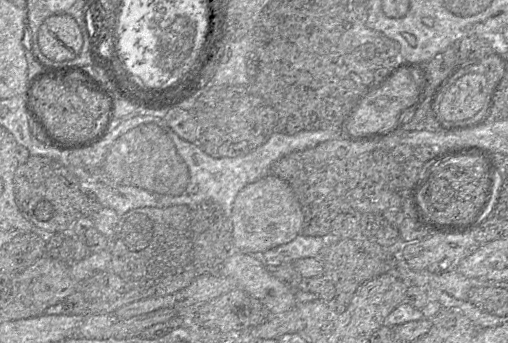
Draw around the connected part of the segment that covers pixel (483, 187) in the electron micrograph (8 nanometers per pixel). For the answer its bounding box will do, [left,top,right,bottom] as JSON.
[417,154,492,223]

